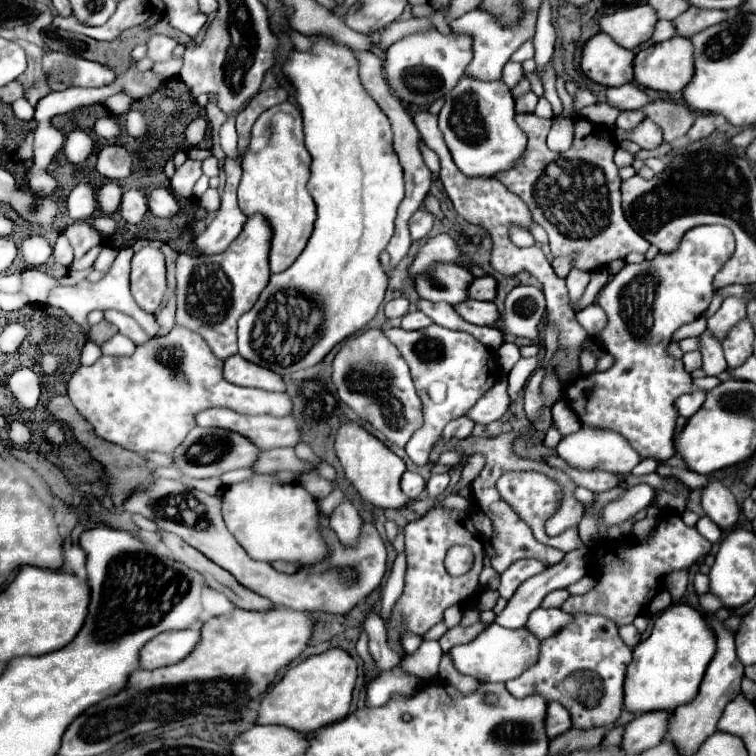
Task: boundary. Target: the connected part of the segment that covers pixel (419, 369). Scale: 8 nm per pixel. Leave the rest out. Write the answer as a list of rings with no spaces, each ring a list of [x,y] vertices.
[[[430,325],[420,331],[388,329],[384,333],[408,361],[416,391],[422,399],[424,425],[410,437],[406,453],[416,465],[426,465],[428,455],[440,439],[446,423],[456,417],[462,417],[498,381],[500,375],[496,371],[496,361],[488,347],[484,347],[470,333],[464,331]]]

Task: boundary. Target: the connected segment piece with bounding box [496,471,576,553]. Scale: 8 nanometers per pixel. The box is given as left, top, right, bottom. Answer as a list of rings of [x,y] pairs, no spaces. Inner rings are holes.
[[[510,471],[510,473],[504,473],[498,479],[496,489],[498,489],[500,497],[520,515],[520,519],[531,527],[537,541],[551,547],[556,547],[556,549],[560,549],[564,553],[576,549],[576,527],[566,529],[558,537],[548,536],[544,529],[546,521],[558,511],[560,501],[562,501],[562,487],[554,479],[550,479],[550,477],[542,475],[542,473],[536,473],[536,471]]]

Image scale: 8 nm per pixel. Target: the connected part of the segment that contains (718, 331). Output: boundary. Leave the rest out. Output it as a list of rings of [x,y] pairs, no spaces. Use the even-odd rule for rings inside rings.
[[[726,297],[722,307],[708,319],[708,329],[722,341],[730,327],[734,327],[740,319],[746,317],[746,303],[748,299],[742,297]]]

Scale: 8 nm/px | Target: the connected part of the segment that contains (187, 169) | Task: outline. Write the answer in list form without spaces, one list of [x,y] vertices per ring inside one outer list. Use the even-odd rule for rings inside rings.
[[[188,159],[180,169],[176,169],[174,177],[170,179],[172,193],[176,197],[182,197],[182,199],[192,197],[192,187],[198,181],[200,175],[202,175],[202,163],[194,161],[194,159]]]

